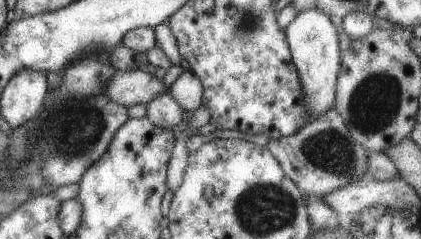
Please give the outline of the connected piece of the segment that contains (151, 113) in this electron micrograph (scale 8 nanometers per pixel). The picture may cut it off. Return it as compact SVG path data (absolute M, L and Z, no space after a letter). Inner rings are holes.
M168 90L155 96L145 105L145 116L158 128L174 132L174 126L185 120L182 116L183 111Z

